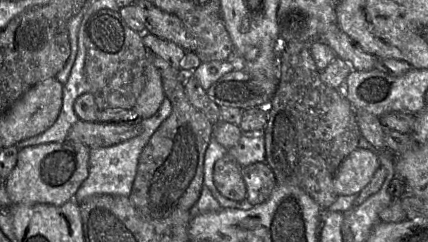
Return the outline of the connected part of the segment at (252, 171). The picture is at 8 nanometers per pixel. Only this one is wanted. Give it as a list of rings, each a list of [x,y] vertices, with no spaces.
[[[256,162],[243,167],[242,176],[247,188],[246,200],[251,205],[266,202],[278,184],[273,170],[266,162]]]

